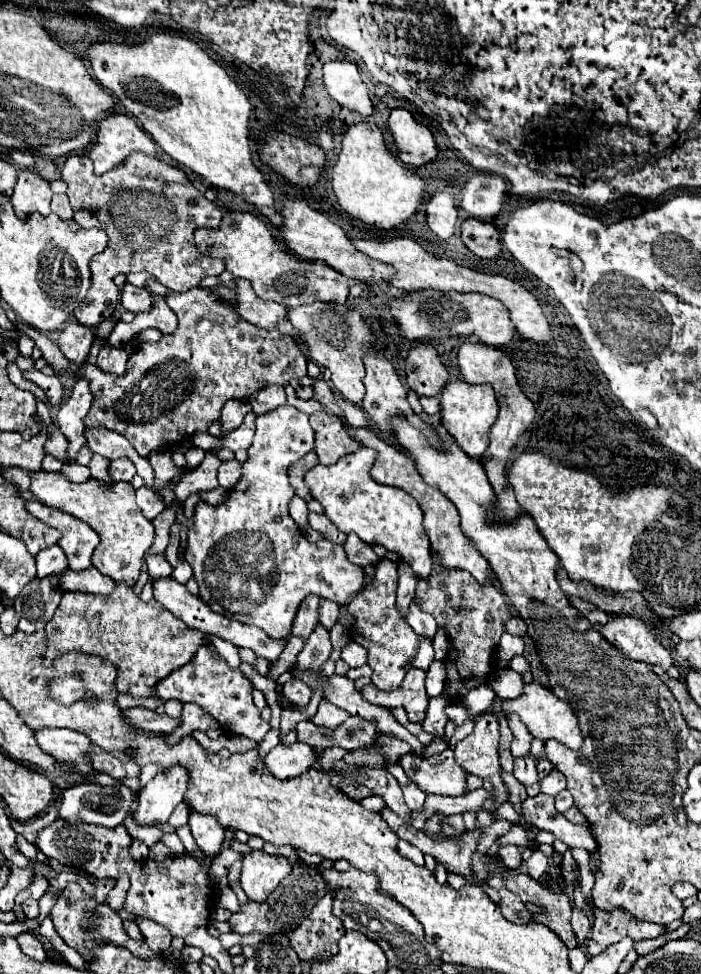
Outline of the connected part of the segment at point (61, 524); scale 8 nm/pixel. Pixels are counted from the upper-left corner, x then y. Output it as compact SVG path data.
M39 501L25 503L25 509L31 515L43 519L47 525L65 533L65 543L59 543L59 545L65 551L71 569L83 571L91 567L91 553L99 543L99 535L85 521L69 513L59 513L59 509L51 509Z

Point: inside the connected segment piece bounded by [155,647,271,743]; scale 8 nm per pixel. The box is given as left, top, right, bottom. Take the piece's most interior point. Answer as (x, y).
(225, 693)

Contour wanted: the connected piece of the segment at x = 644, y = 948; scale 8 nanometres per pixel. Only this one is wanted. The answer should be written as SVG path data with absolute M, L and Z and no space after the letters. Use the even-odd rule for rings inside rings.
M661 933L661 935L655 937L655 939L641 939L641 941L635 943L635 951L637 951L637 955L647 955L647 953L659 949L661 945L665 945L665 943L671 941L671 939L675 939L673 933Z

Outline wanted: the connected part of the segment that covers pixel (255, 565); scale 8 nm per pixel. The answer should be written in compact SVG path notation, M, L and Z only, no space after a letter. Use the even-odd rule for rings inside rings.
M289 403L259 415L255 441L247 451L247 461L241 465L241 479L228 491L223 505L195 507L195 525L187 535L185 559L199 583L199 597L215 613L261 627L275 639L289 637L299 603L307 595L313 593L321 599L347 603L351 589L359 591L365 581L363 569L347 559L345 549L331 545L327 539L319 539L317 543L305 539L305 551L299 561L291 557L295 555L291 549L293 535L301 535L301 531L287 511L295 495L287 481L287 467L313 451L313 435L309 417ZM271 573L275 573L275 585L271 585Z

